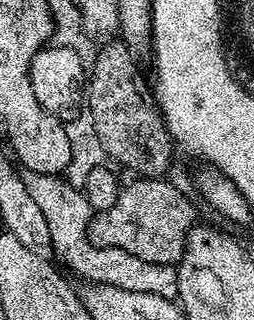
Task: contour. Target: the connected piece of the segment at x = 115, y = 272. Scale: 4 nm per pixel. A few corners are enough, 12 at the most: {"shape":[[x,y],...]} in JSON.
{"shape":[[23,175],[55,253],[85,283],[171,295],[172,266],[103,248],[84,254],[86,218],[52,210],[53,175]]}

